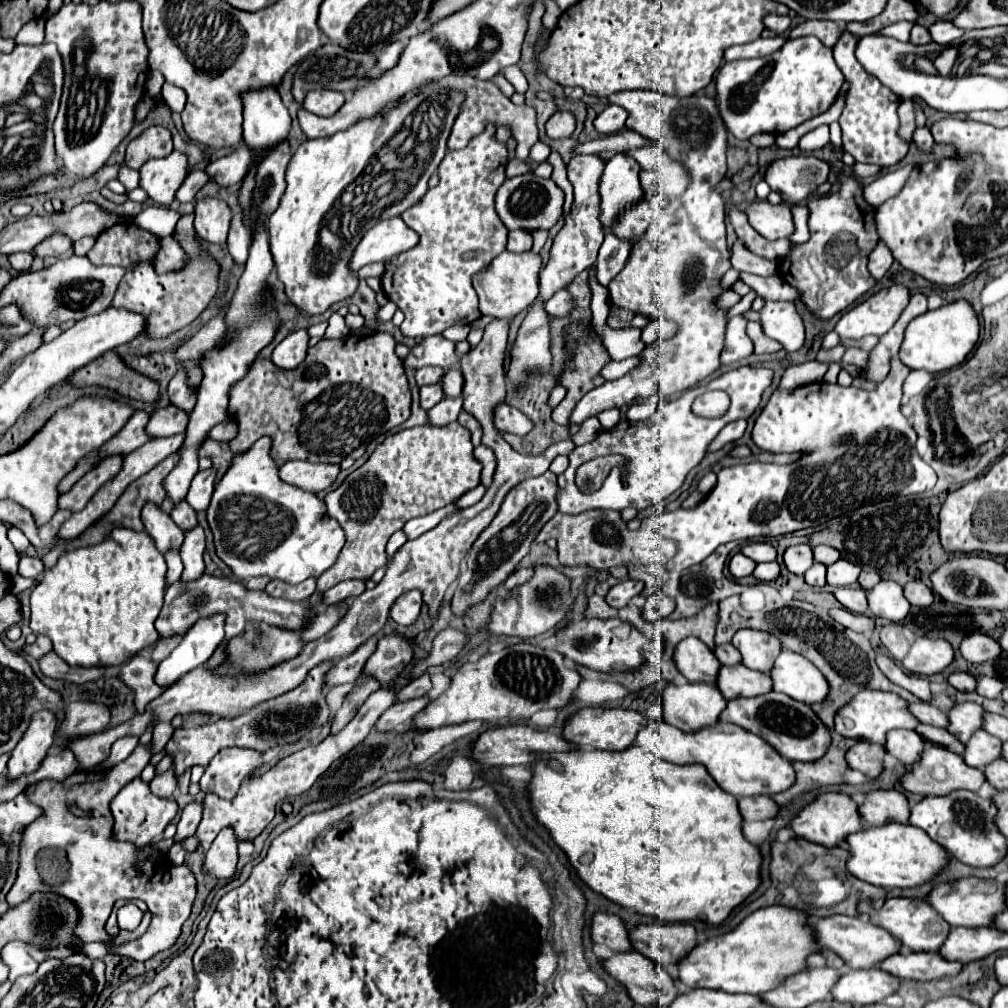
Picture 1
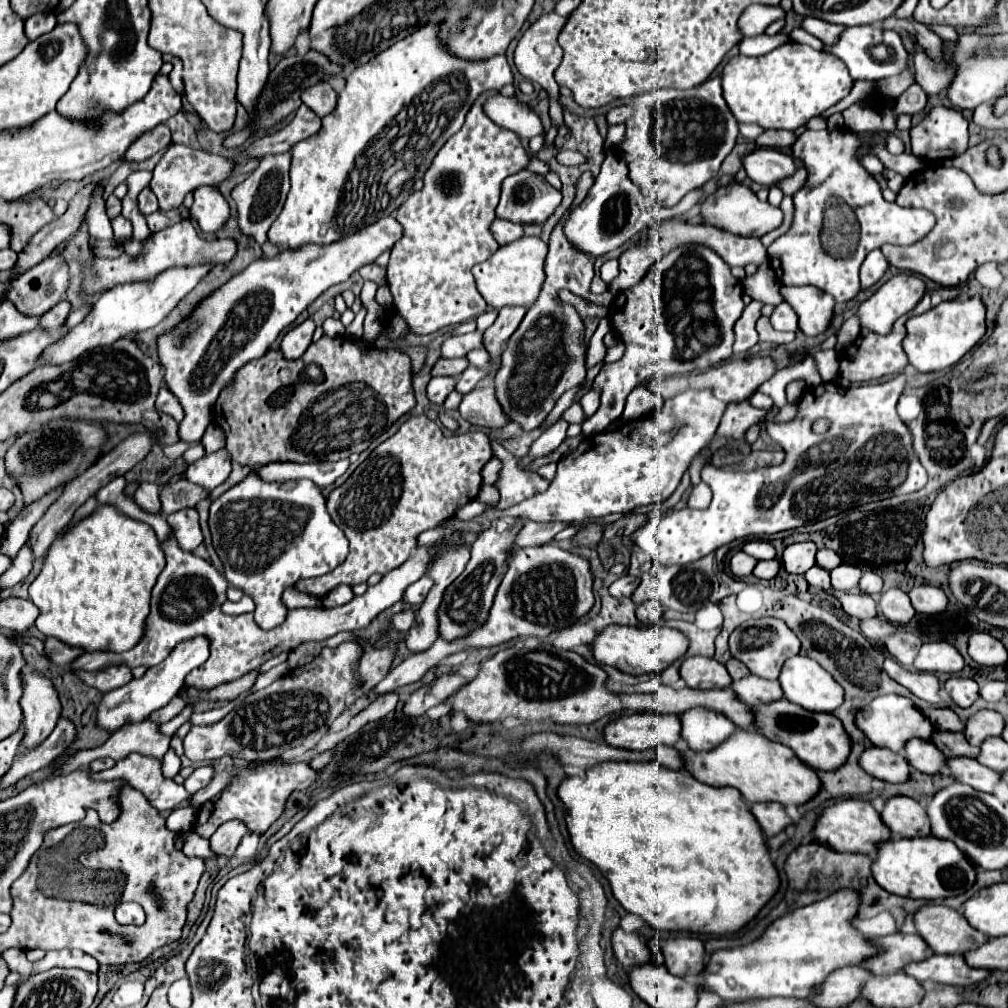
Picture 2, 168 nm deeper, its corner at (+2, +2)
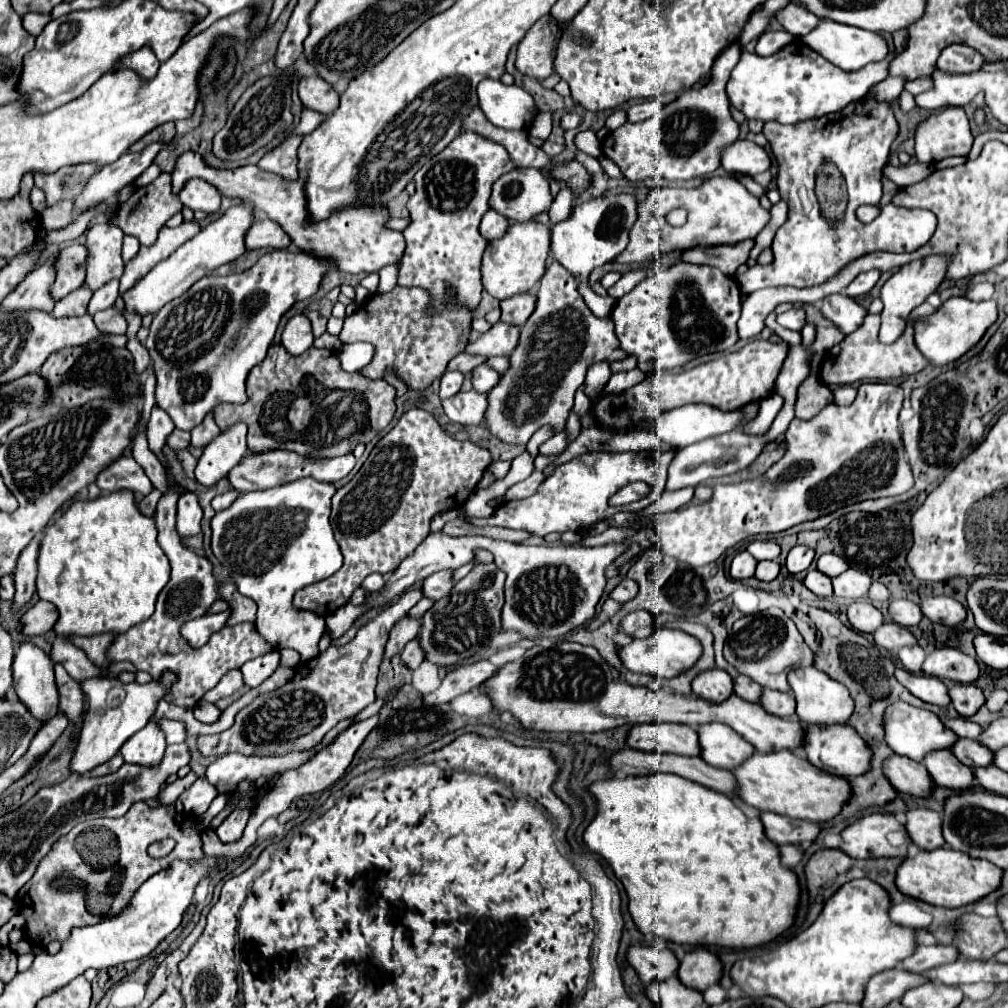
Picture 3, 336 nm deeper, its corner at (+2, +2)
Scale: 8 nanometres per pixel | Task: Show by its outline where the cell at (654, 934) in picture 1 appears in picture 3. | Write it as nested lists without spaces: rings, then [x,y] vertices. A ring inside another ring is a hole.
[[[695,948],[679,958],[677,974],[685,986],[703,992],[707,986],[719,982],[721,962],[707,948]]]

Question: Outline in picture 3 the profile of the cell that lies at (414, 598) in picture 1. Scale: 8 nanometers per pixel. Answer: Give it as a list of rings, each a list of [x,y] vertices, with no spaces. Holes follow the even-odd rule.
[[[451,570],[449,572],[435,572],[433,576],[425,578],[423,584],[421,584],[423,596],[425,598],[431,598],[431,600],[439,600],[441,596],[449,594],[449,588],[453,588]]]

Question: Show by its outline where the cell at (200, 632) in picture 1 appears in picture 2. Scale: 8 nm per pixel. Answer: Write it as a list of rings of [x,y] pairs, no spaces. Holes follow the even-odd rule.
[[[197,636],[193,640],[187,640],[185,644],[179,644],[173,654],[169,656],[169,660],[163,660],[157,668],[149,668],[143,678],[139,680],[131,680],[121,688],[109,690],[103,694],[101,704],[97,708],[97,728],[113,734],[119,728],[123,728],[125,724],[135,724],[135,722],[143,722],[149,718],[151,712],[163,708],[165,704],[169,704],[169,700],[173,696],[179,694],[179,690],[183,688],[183,680],[185,676],[201,666],[205,660],[209,658],[209,642],[203,636]]]

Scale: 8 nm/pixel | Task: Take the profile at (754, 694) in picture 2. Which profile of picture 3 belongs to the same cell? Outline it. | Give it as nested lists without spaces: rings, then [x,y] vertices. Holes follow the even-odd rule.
[[[763,688],[759,704],[765,708],[765,712],[781,716],[781,718],[795,714],[795,700],[793,700],[791,692],[779,692],[779,690],[771,690],[771,688]]]

